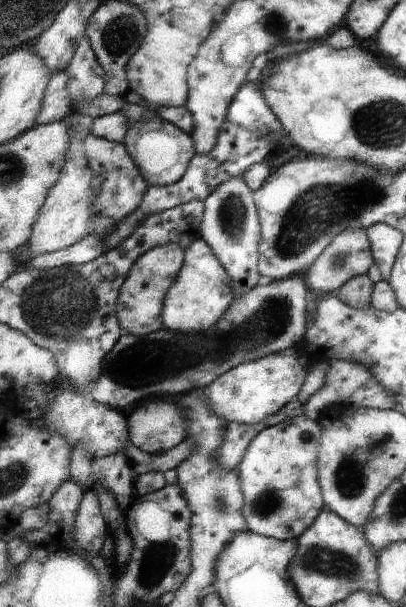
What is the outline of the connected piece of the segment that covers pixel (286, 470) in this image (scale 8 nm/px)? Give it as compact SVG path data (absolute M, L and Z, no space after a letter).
M303 413L265 428L251 440L235 469L244 494L247 531L281 541L296 540L325 509L318 482L321 426L322 422Z

